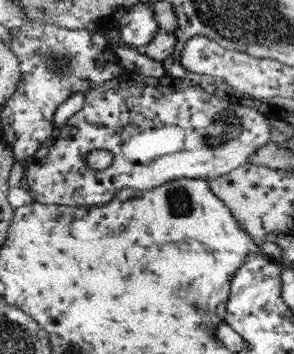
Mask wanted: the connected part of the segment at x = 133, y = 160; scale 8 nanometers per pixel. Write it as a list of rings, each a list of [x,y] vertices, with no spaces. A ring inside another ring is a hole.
[[[124,72],[122,75],[118,75],[116,79],[109,81],[102,85],[100,88],[94,89],[87,93],[86,102],[84,108],[68,119],[68,123],[64,127],[58,129],[56,134],[52,136],[49,142],[45,143],[41,152],[33,158],[30,163],[26,164],[25,168],[25,184],[30,188],[30,192],[35,196],[36,201],[42,204],[53,205],[66,205],[77,207],[92,207],[110,204],[117,196],[118,192],[124,188],[134,188],[141,190],[150,190],[150,188],[156,188],[160,184],[166,184],[166,182],[174,180],[187,180],[187,179],[213,179],[227,172],[242,166],[242,164],[249,162],[251,156],[257,154],[257,151],[266,146],[271,140],[271,129],[269,117],[266,115],[264,108],[260,107],[248,107],[241,105],[238,102],[233,102],[228,98],[220,98],[210,93],[207,93],[202,87],[194,86],[189,83],[185,83],[184,80],[178,77],[172,77],[164,75],[160,78],[145,77],[134,72]],[[96,150],[110,150],[114,152],[114,163],[112,167],[106,170],[94,170],[94,167],[90,167],[90,154],[96,152]]]

